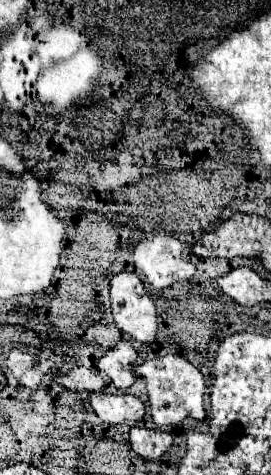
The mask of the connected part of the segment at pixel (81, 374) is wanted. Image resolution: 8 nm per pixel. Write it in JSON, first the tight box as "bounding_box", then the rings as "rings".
{"bounding_box":[56,367,106,392],"rings":[[[75,367],[69,374],[59,375],[56,380],[65,388],[77,392],[103,391],[106,386],[100,374],[96,374],[86,367]]]}

